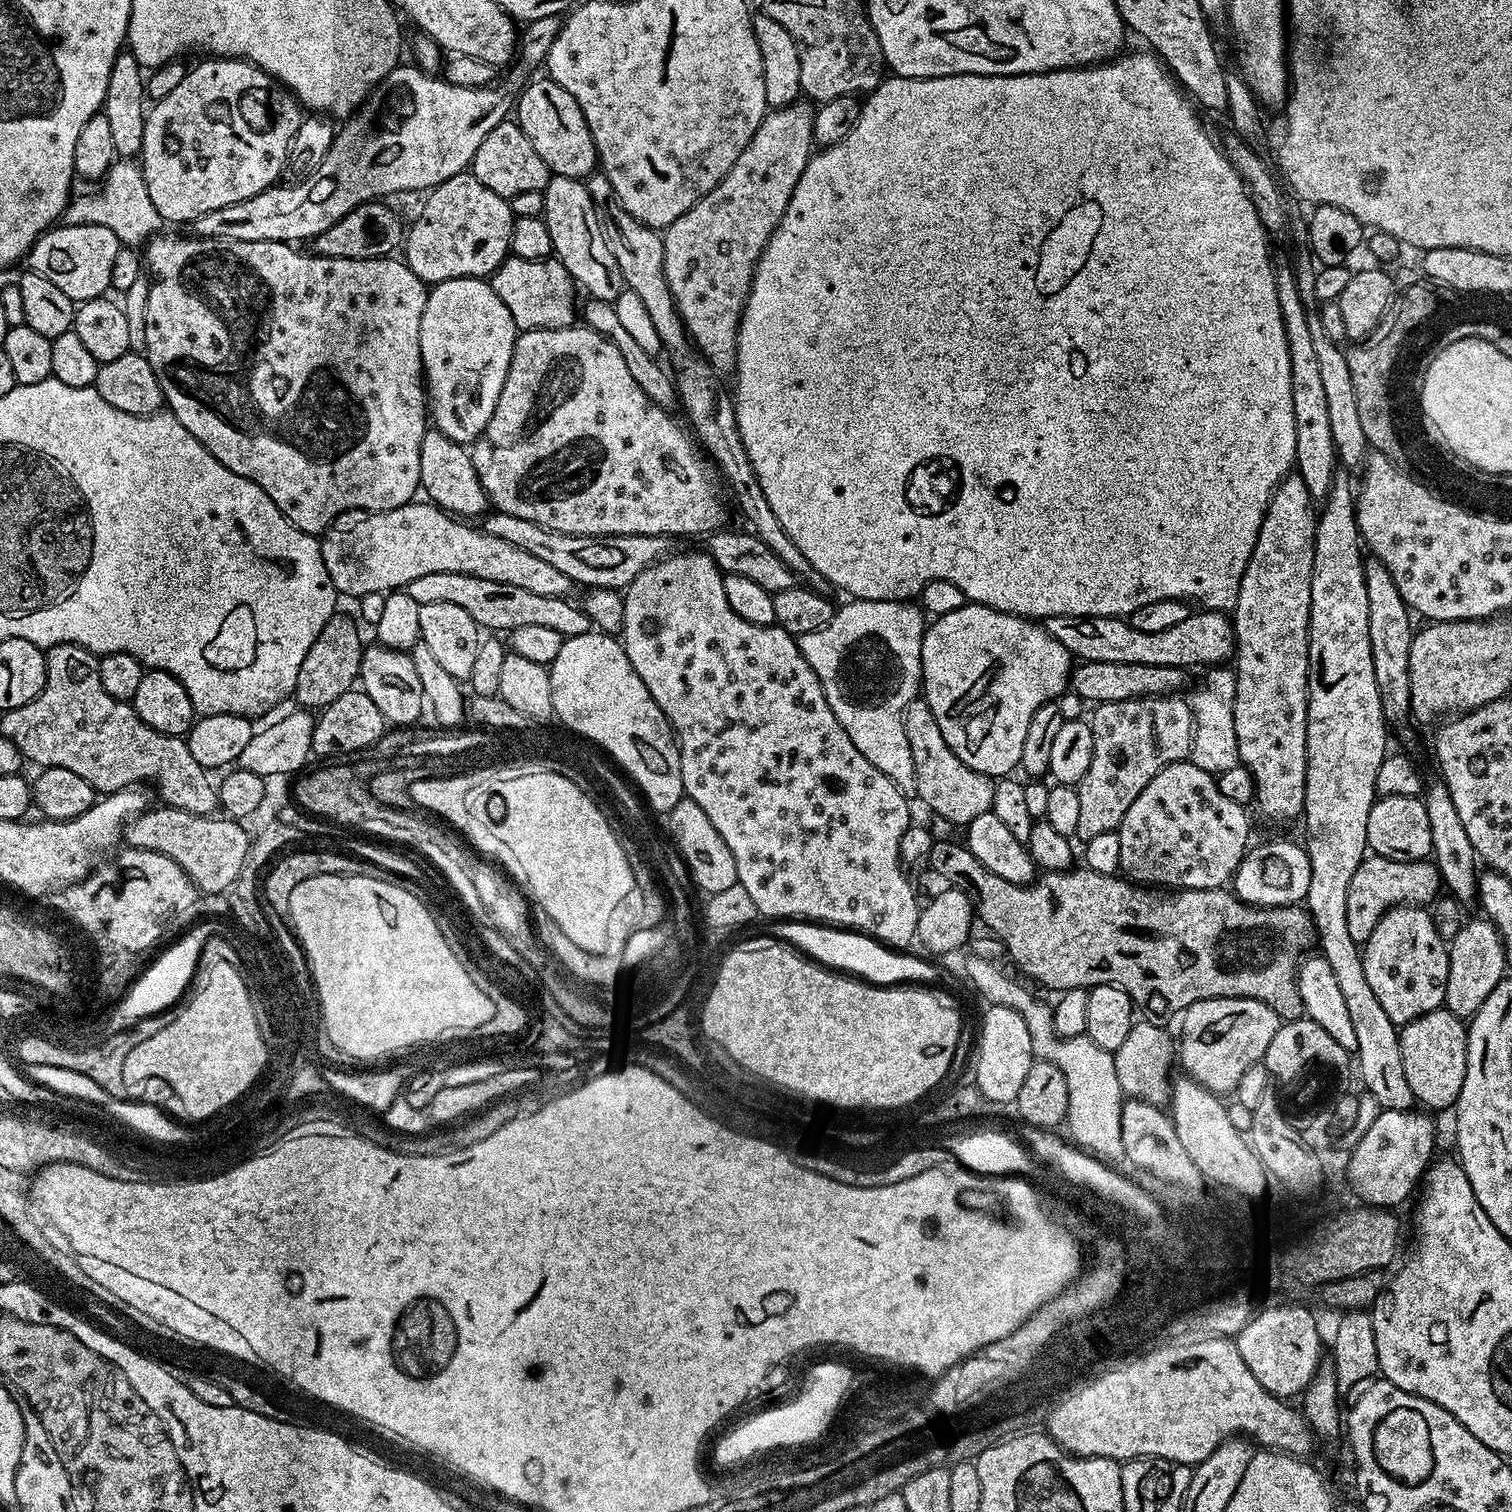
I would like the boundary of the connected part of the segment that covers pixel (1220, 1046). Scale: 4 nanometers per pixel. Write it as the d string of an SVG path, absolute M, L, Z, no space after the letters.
M1254 998L1200 1000L1185 1008L1178 1038L1178 1064L1192 1079L1217 1094L1235 1093L1242 1074L1261 1063L1282 1021L1270 1006Z

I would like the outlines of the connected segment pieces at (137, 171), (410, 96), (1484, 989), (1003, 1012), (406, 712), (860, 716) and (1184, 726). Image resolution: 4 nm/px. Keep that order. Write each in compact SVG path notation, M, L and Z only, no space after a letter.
M118 158L113 161L102 184L102 187L105 187L100 192L71 197L60 216L59 225L63 228L80 224L106 226L114 231L115 236L127 247L139 249L147 245L148 241L161 231L164 221L150 199L143 167L135 159Z
M401 63L394 70L390 70L390 74L386 74L386 78L382 78L382 82L372 89L370 95L364 99L363 104L341 123L344 124L341 128L339 125L338 131L333 135L329 153L326 154L322 164L313 173L292 182L296 184L281 183L279 186L267 188L265 192L259 192L254 198L246 198L242 202L234 202L234 206L222 206L222 210L210 210L210 214L202 214L196 220L191 221L191 231L198 236L214 236L218 240L233 240L234 242L278 242L279 240L285 242L300 242L296 240L304 240L306 242L313 236L320 234L322 230L328 230L330 226L334 226L334 222L338 222L346 214L350 214L350 210L354 210L359 204L367 204L370 200L392 198L388 196L394 195L395 192L421 191L420 193L423 193L425 190L436 188L442 182L446 182L446 178L465 171L471 165L478 146L482 146L482 138L486 138L486 134L490 134L490 130L494 130L494 126L501 124L509 113L513 111L514 97L517 95L518 88L515 88L512 84L499 84L483 88L454 86L439 75L429 74L424 69L417 68L415 63Z
M1469 919L1458 930L1458 934L1448 944L1448 977L1446 978L1446 994L1443 1007L1461 1018L1471 1018L1490 998L1490 990L1498 986L1498 982L1506 975L1504 958L1504 941L1491 919Z
M992 1004L984 1012L980 1020L980 1037L976 1040L976 1088L987 1100L1011 1105L1015 1101L1018 1090L1022 1090L1022 1081L1026 1078L1026 1070L1030 1070L1033 1062L1030 1030L1026 1030L1026 1022L1013 1008Z
M372 642L367 645L360 663L359 687L378 706L382 718L392 726L412 726L423 712L426 701L418 670L414 667L411 655L399 648L387 648L385 644Z
M851 599L847 601L848 604L843 604L837 609L834 618L831 619L826 626L813 633L804 634L797 637L797 644L799 649L802 650L803 657L810 663L811 669L814 670L816 675L819 676L820 685L823 692L826 694L827 702L830 703L830 708L834 711L834 716L838 718L839 724L846 734L849 734L850 740L854 742L854 746L862 751L862 756L870 760L871 764L882 770L887 777L890 777L898 786L899 792L909 800L917 797L917 779L914 778L914 764L913 759L910 758L910 744L906 739L906 730L903 726L901 719L904 716L904 710L910 701L917 699L919 695L922 681L921 681L921 646L922 638L924 637L924 630L926 627L926 620L923 611L911 601L902 600L857 600Z
M1183 695L1143 696L1126 702L1106 702L1095 705L1091 711L1094 758L1090 758L1086 778L1075 785L1078 794L1078 830L1075 839L1080 842L1087 842L1097 834L1117 831L1126 810L1130 810L1134 798L1146 790L1150 778L1154 778L1154 774L1161 772L1167 764L1187 760L1192 754L1192 705Z

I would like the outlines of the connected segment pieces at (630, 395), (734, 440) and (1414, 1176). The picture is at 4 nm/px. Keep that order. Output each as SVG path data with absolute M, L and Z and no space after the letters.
M573 326L535 328L529 332L520 332L512 351L512 361L508 367L506 382L502 386L502 394L498 394L498 406L494 406L494 414L490 414L490 422L484 433L471 445L474 470L478 470L478 478L495 511L514 514L514 518L526 518L530 522L538 522L538 526L546 526L555 532L583 536L650 534L673 538L700 535L703 537L705 534L715 533L723 525L720 523L724 520L724 504L720 501L719 490L716 489L718 476L710 467L709 461L702 455L697 441L686 431L685 425L683 423L680 425L672 415L671 411L659 408L640 389L638 382L634 382L634 377L631 376L620 351L594 329L587 326Z
M597 170L587 177L588 193L594 202L594 206L600 213L600 225L602 234L606 238L606 246L610 246L610 254L618 261L618 270L622 270L627 291L638 294L642 298L642 303L646 305L646 311L650 314L650 319L654 321L654 326L658 329L663 351L672 355L671 367L677 368L674 372L676 382L676 394L679 403L684 404L684 412L688 415L687 423L692 423L691 431L695 439L707 454L707 457L715 464L719 475L728 483L728 488L732 491L732 496L736 499L736 504L740 507L740 512L744 515L747 527L753 536L757 536L790 570L793 577L803 587L809 588L824 597L831 597L834 589L832 583L810 562L806 562L806 554L790 542L790 534L782 530L782 522L774 515L774 510L770 510L770 502L766 502L766 494L762 494L762 486L758 486L758 480L754 474L754 468L742 446L742 440L738 434L736 426L736 408L733 397L726 389L720 385L717 369L708 363L707 359L694 347L690 339L690 333L684 323L684 317L676 309L674 298L670 294L670 286L666 282L664 273L664 237L655 228L648 228L642 222L635 220L620 204L620 200L614 194L614 186L610 186L610 178L602 170Z
M1381 1110L1370 1130L1351 1150L1348 1166L1348 1187L1365 1205L1378 1209L1395 1209L1412 1191L1417 1191L1422 1177L1433 1161L1432 1146L1436 1142L1436 1124L1420 1110Z

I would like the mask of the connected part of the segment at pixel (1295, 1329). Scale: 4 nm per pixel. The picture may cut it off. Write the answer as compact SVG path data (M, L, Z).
M1281 1303L1261 1312L1259 1309L1234 1339L1238 1354L1242 1354L1242 1362L1250 1366L1250 1374L1262 1382L1264 1389L1281 1398L1293 1398L1303 1393L1322 1363L1320 1328L1312 1317L1311 1307L1301 1303Z

